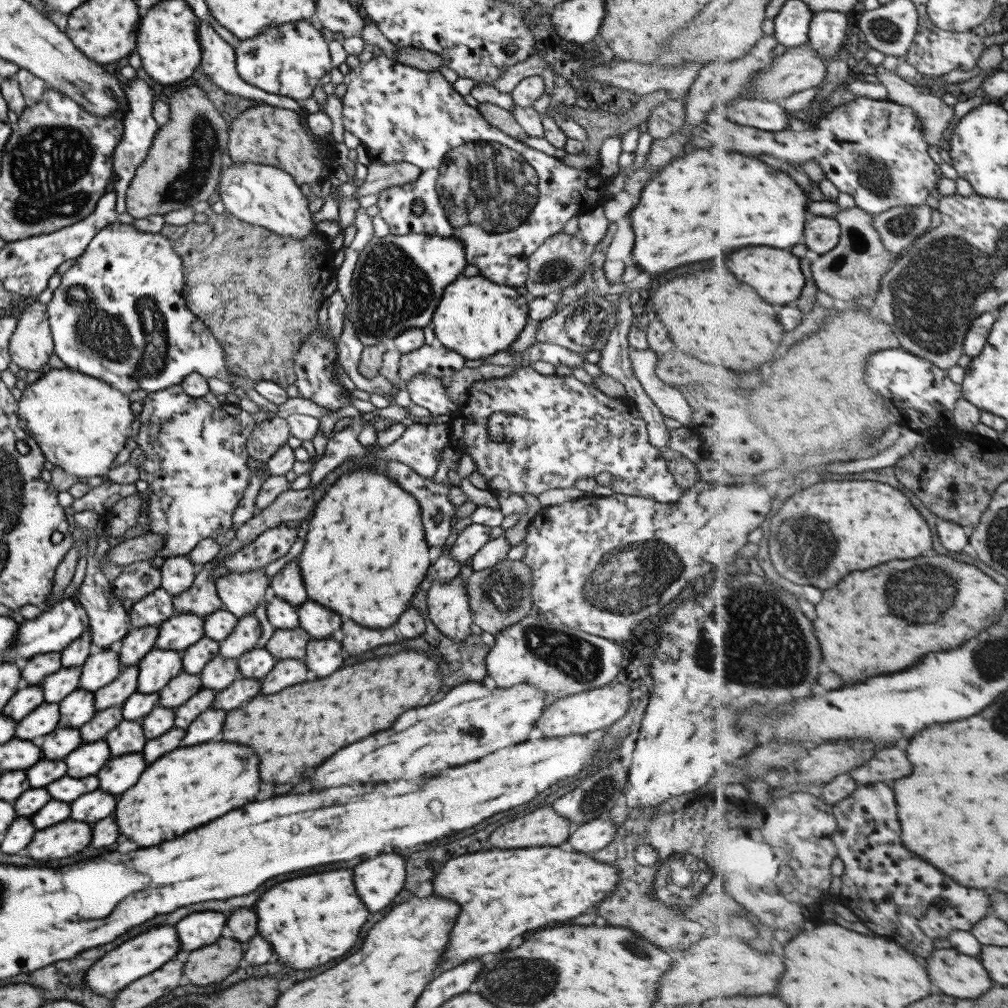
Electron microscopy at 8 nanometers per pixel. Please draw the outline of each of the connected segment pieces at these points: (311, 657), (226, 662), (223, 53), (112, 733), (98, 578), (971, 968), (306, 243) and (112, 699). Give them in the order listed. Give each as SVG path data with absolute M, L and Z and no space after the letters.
M333 638L309 639L303 660L317 678L329 676L341 666L341 646Z
M219 655L213 656L197 675L200 687L215 690L215 693L227 689L239 676L236 660Z
M200 21L198 23L197 30L197 38L200 42L201 48L201 60L199 61L198 66L201 67L201 72L215 84L227 92L227 94L233 94L233 96L239 96L239 98L247 99L247 100L261 100L265 105L277 107L280 109L287 109L293 111L301 111L302 107L296 102L295 99L271 94L265 92L255 86L251 86L249 83L246 83L239 77L235 68L235 55L234 50L231 48L227 41L224 41L219 37L219 35L215 34L212 26L205 22Z
M121 719L107 734L103 740L107 744L110 758L139 753L143 749L143 732L141 732L141 720L131 721Z
M88 538L86 546L86 569L76 592L76 601L85 609L87 626L89 626L90 630L90 644L101 648L101 650L108 650L113 642L122 640L129 632L127 604L117 600L111 594L110 582L101 574L101 569L97 567L99 560L95 558L95 539Z
M953 947L935 950L933 956L927 960L927 972L931 974L931 982L937 988L941 988L945 994L957 996L957 998L979 998L995 984L977 958L961 954L959 950L953 950Z
M224 211L222 214L211 212L210 215L207 215L207 220L203 224L189 223L187 230L182 235L179 235L179 238L172 241L171 245L175 254L179 255L183 266L183 300L185 300L185 306L187 306L187 310L193 316L199 318L209 328L213 338L219 342L219 346L221 346L222 352L225 354L225 366L229 368L229 372L236 376L241 376L250 382L259 379L269 380L283 389L287 388L289 384L294 384L296 376L293 372L293 353L297 353L299 345L315 331L317 310L324 299L323 290L337 272L331 262L336 250L331 249L329 240L325 239L317 231L316 226L313 226L311 233L307 233L305 237L297 239L285 235L277 235L260 226L246 224Z
M137 666L121 668L120 673L106 686L93 693L95 712L109 707L119 707L136 692Z

